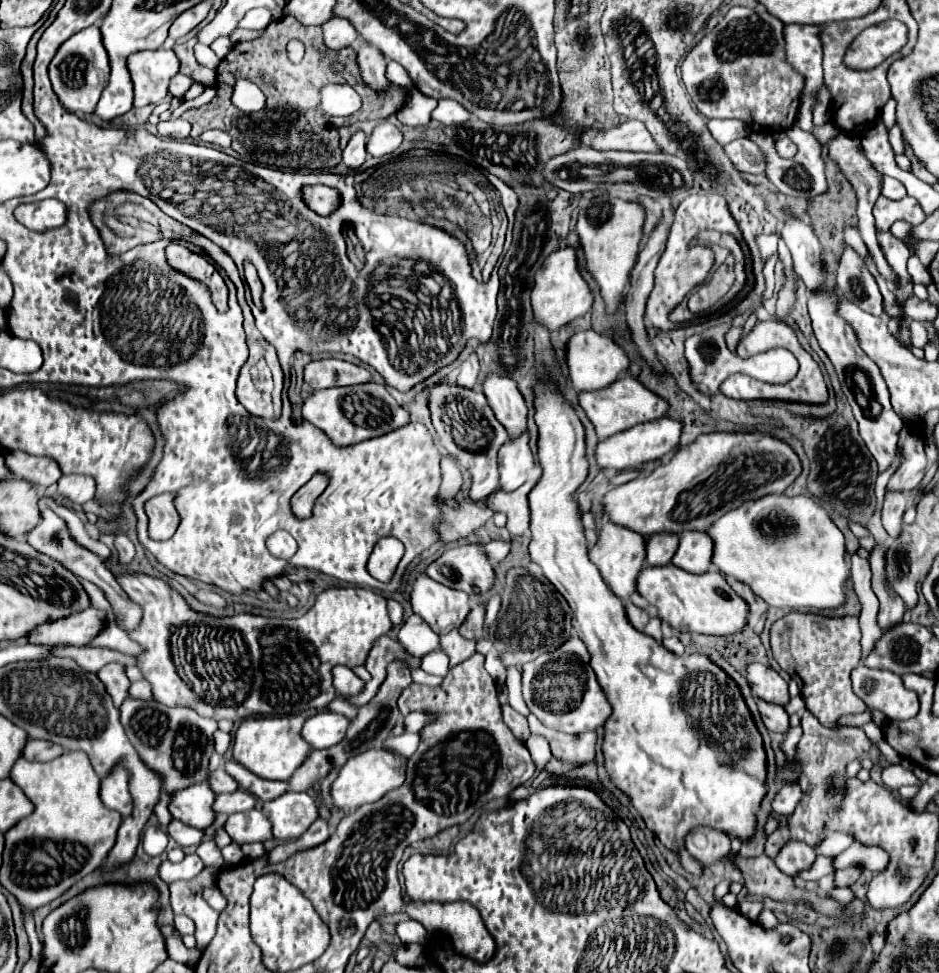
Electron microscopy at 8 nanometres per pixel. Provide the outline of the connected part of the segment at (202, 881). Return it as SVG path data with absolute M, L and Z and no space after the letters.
M204 868L200 878L188 882L172 882L170 884L170 902L174 914L184 914L194 920L196 924L196 948L204 950L208 942L216 934L218 912L206 904L202 898L202 890L214 886L214 874L218 870Z

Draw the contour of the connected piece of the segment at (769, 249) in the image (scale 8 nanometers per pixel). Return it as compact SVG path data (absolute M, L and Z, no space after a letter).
M770 234L770 236L762 236L762 238L758 238L758 246L760 246L760 252L762 252L764 260L766 260L772 252L776 252L776 248L778 248L778 240L780 240L778 234Z

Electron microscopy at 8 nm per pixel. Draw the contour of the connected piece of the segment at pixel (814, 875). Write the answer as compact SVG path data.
M818 856L816 862L814 862L814 868L806 874L800 874L800 878L804 880L818 880L826 874L832 874L836 868L834 868L834 856Z

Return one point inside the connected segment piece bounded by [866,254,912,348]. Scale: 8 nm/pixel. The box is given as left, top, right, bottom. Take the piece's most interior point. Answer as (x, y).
(895, 315)

